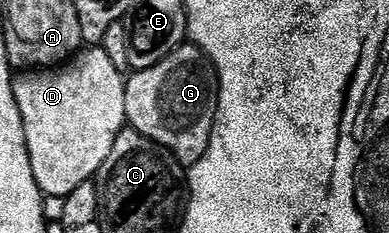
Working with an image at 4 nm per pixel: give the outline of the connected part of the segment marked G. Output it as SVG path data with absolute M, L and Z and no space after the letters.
M183 44L177 46L160 64L147 70L133 71L126 78L126 95L124 96L127 123L136 132L148 136L156 144L160 144L183 166L189 168L196 165L204 156L210 143L212 128L218 111L218 69L211 64L210 57L198 46Z

